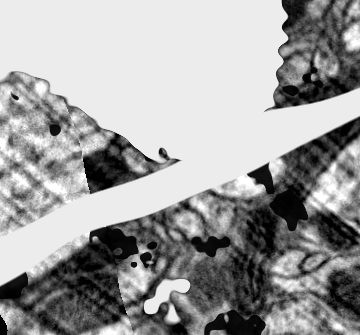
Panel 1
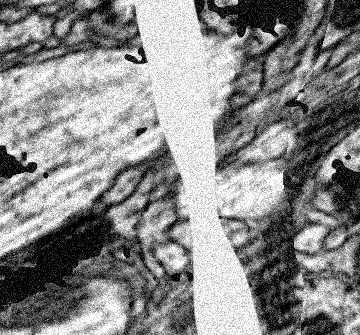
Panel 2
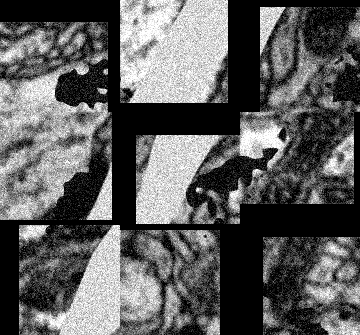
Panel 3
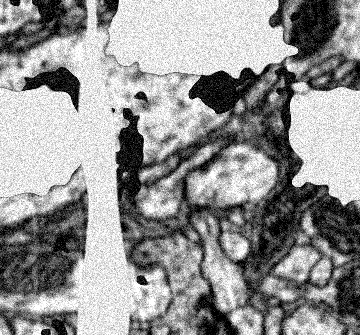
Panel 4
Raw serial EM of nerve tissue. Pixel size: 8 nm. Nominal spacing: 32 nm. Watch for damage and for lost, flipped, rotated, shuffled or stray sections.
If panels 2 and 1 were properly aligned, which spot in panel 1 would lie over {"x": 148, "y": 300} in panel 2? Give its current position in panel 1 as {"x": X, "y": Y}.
{"x": 169, "y": 265}

